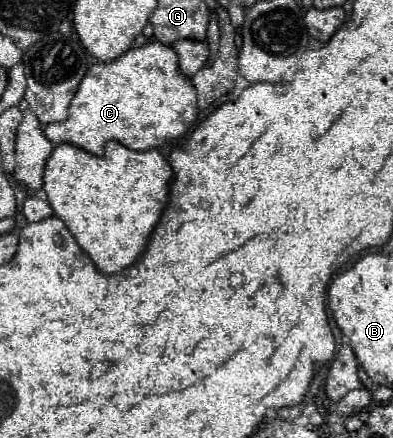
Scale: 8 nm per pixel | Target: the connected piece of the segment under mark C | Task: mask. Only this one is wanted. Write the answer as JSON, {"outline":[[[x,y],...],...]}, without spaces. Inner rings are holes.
{"outline":[[[149,43],[145,47],[129,49],[123,55],[109,59],[109,61],[97,61],[81,79],[75,97],[69,105],[69,115],[63,121],[47,123],[45,135],[51,139],[51,143],[69,143],[85,149],[93,155],[105,155],[105,143],[117,141],[129,149],[155,149],[165,145],[167,141],[173,141],[183,137],[193,126],[197,115],[197,91],[185,79],[177,69],[177,55],[171,51],[171,47],[161,43]]]}

